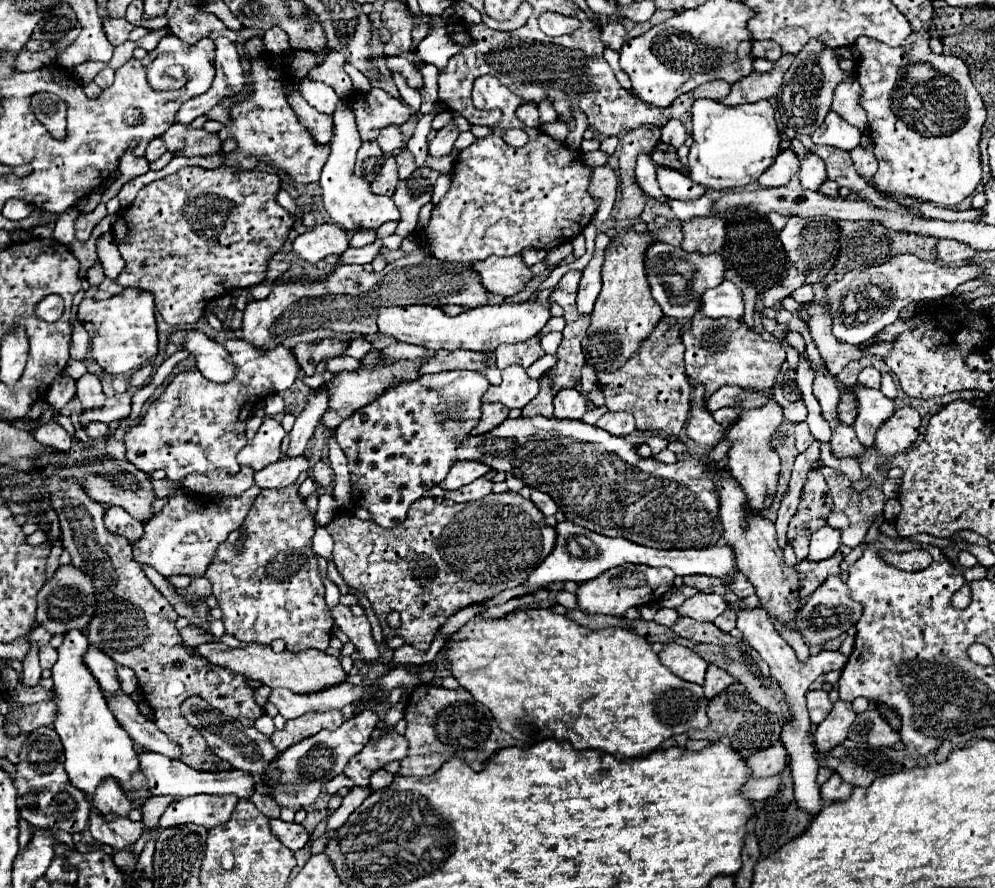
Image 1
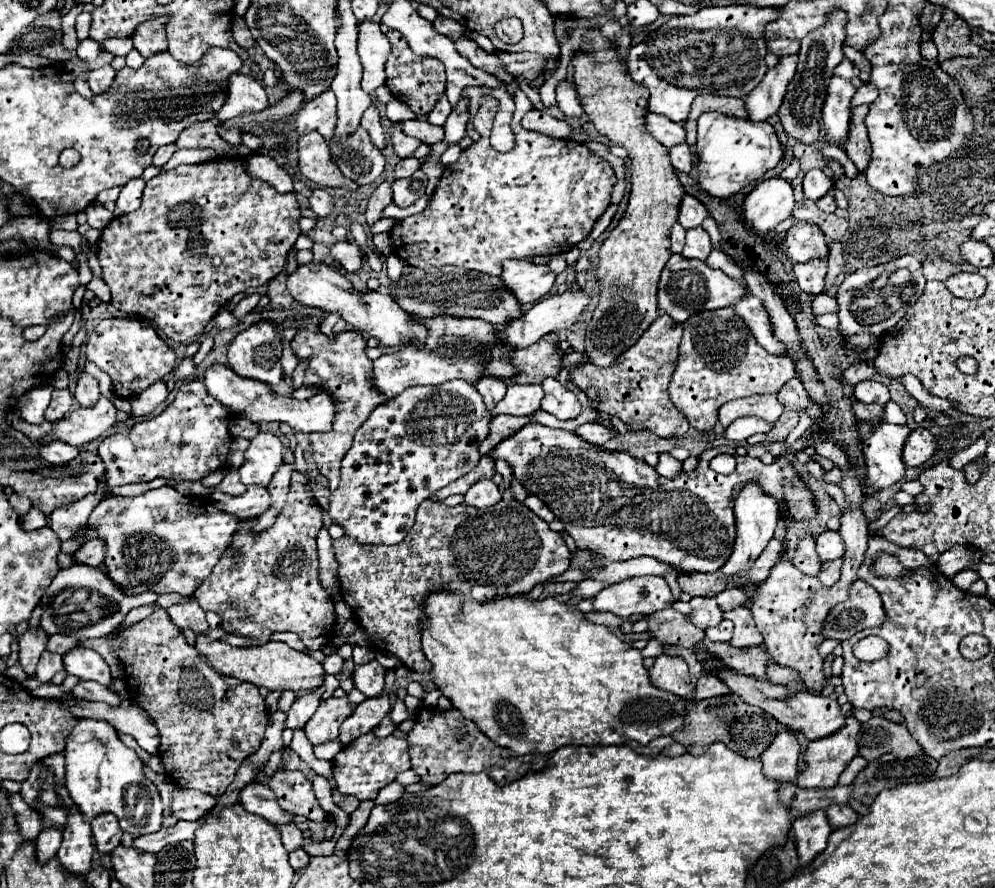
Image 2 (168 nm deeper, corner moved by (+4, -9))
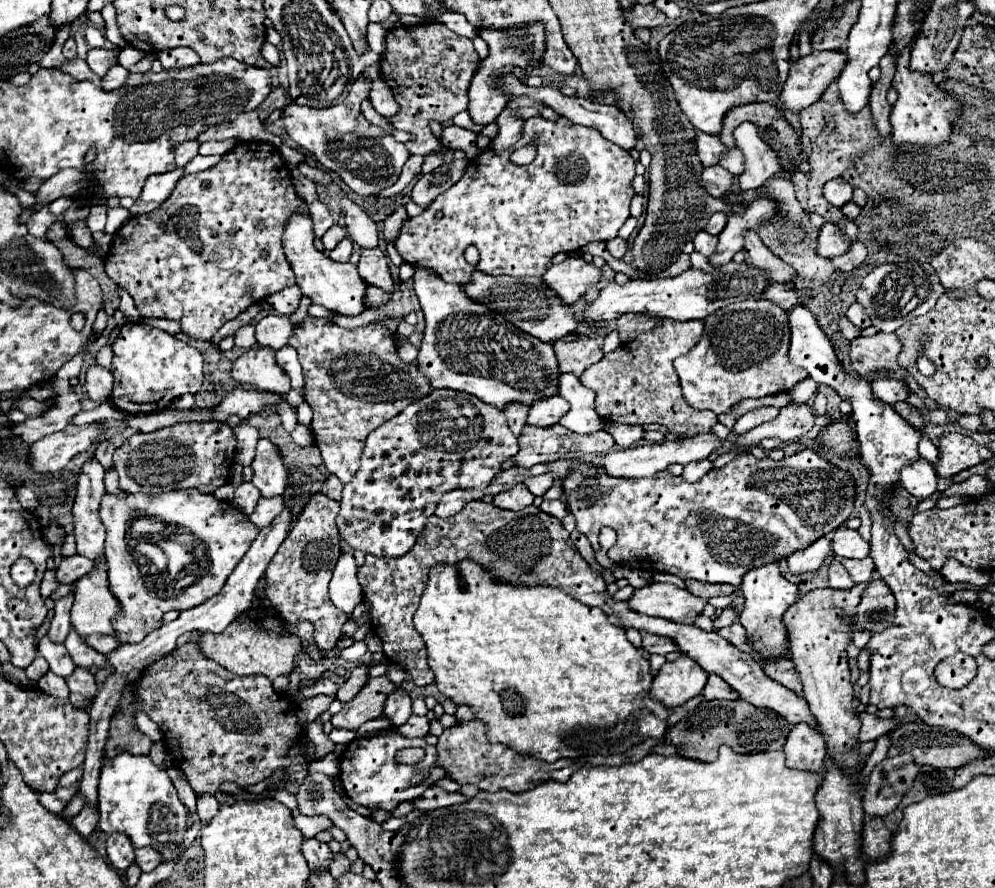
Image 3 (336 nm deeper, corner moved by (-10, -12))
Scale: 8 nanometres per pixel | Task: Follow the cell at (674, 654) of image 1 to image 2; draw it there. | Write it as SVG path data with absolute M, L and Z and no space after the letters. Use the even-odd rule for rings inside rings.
M660 655L656 657L648 673L650 673L650 683L662 691L668 691L678 697L686 697L692 691L690 677L688 677L688 665L680 657Z

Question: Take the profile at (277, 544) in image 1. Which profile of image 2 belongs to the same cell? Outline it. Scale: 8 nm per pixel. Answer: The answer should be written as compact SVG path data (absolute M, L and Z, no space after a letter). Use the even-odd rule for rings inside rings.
M292 483L286 507L282 509L276 523L268 529L268 533L254 535L252 523L256 519L240 521L240 531L234 535L234 543L224 551L220 563L214 567L212 575L196 589L194 597L202 609L210 609L222 617L222 629L228 633L238 633L250 637L252 645L264 645L270 641L270 635L276 631L292 631L298 633L304 645L310 651L320 649L328 643L330 631L336 621L334 601L328 591L318 581L318 553L316 553L316 535L322 527L322 509L314 491L308 491L302 483ZM242 553L240 561L234 561L234 555Z

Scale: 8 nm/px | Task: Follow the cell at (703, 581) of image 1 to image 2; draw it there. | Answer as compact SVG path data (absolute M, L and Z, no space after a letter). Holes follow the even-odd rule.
M694 573L694 575L678 575L678 585L684 593L702 595L702 597L714 597L718 589L718 581L712 575L706 573Z

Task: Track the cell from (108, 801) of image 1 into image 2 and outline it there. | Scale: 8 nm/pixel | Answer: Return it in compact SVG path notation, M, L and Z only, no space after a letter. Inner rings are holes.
M104 813L102 817L92 819L92 831L94 831L94 845L100 855L110 855L112 849L120 845L122 831L112 813Z

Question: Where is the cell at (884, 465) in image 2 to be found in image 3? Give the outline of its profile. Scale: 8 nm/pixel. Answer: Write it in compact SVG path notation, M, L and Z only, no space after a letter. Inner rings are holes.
M918 458L902 466L900 470L900 484L918 500L928 498L932 492L936 492L936 472L932 464L926 458Z

